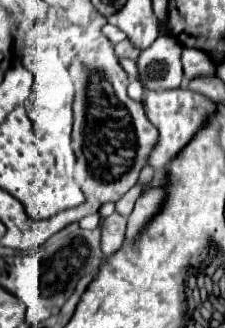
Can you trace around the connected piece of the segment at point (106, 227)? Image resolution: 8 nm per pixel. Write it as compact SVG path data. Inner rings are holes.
M113 212L109 218L103 220L103 226L101 226L101 250L105 256L111 256L115 250L119 250L123 246L123 238L125 238L125 224L127 224L127 218Z

